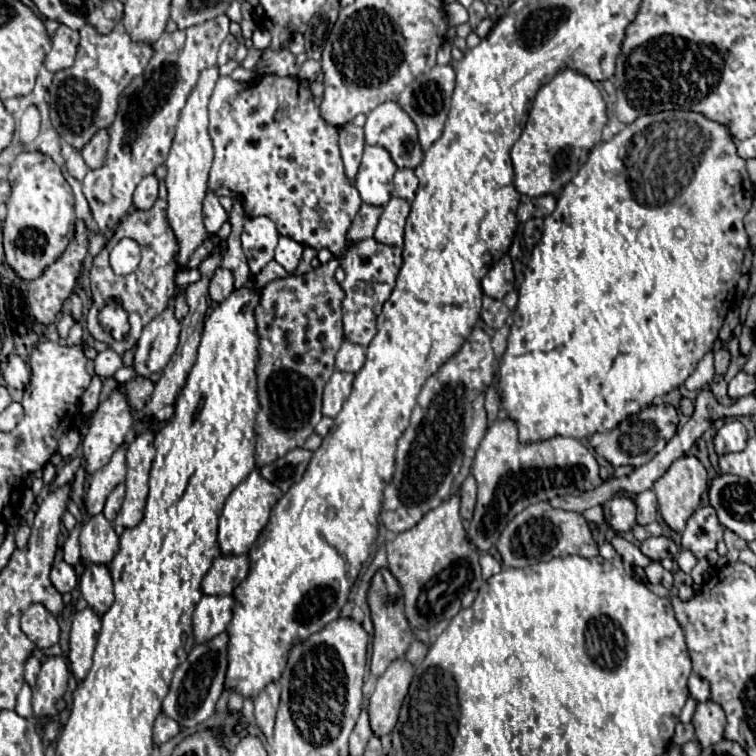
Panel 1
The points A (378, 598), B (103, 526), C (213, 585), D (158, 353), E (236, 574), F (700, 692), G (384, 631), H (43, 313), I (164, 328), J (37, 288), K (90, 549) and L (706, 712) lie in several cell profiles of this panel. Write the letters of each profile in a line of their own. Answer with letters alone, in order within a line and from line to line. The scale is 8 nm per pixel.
A G
B K
C E
D I
F
H J
L

